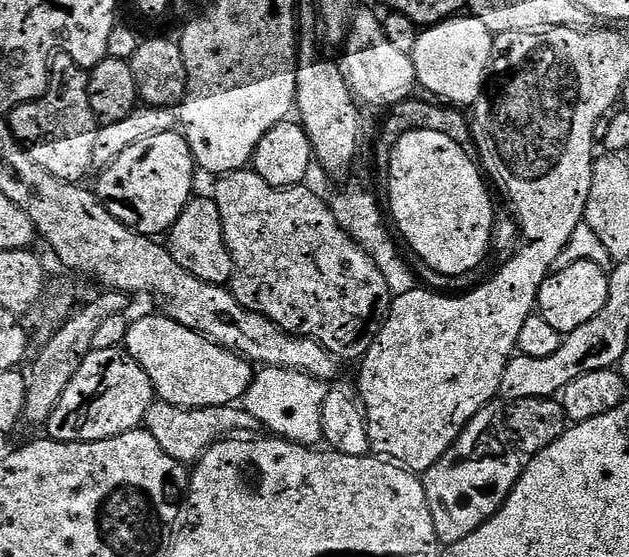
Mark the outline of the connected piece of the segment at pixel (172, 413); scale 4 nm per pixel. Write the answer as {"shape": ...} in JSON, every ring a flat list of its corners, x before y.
{"shape":[[156,402,147,412,145,430,157,438,157,446,169,454,169,458,177,458,177,462,188,466,194,465,207,453,211,445,232,434,255,434,261,425,247,409,235,404,213,406,212,408,178,408,172,404]]}

